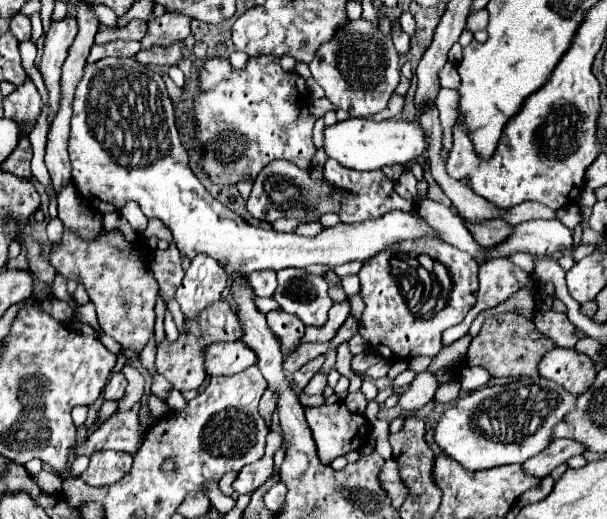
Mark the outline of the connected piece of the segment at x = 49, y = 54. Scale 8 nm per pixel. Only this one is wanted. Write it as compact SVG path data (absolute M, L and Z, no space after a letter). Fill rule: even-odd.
M66 16L62 20L54 20L46 38L44 38L44 56L42 56L42 64L40 64L40 74L42 80L48 88L50 94L50 104L52 104L52 112L50 118L54 118L56 110L58 110L58 100L60 100L60 68L68 56L68 48L74 40L78 32L76 26L76 18L74 16Z

